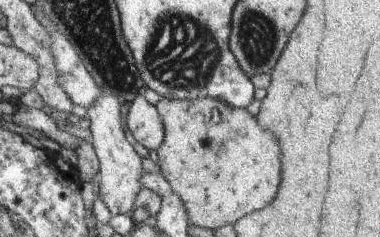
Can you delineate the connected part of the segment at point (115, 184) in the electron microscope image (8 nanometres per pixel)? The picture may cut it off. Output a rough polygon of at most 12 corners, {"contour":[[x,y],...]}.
{"contour":[[116,95],[87,107],[100,163],[99,197],[131,213],[143,189],[142,152],[127,142]]}

